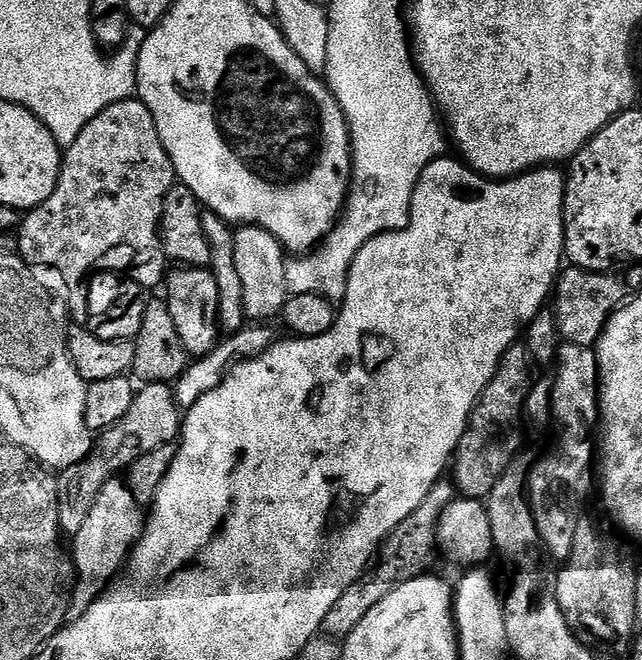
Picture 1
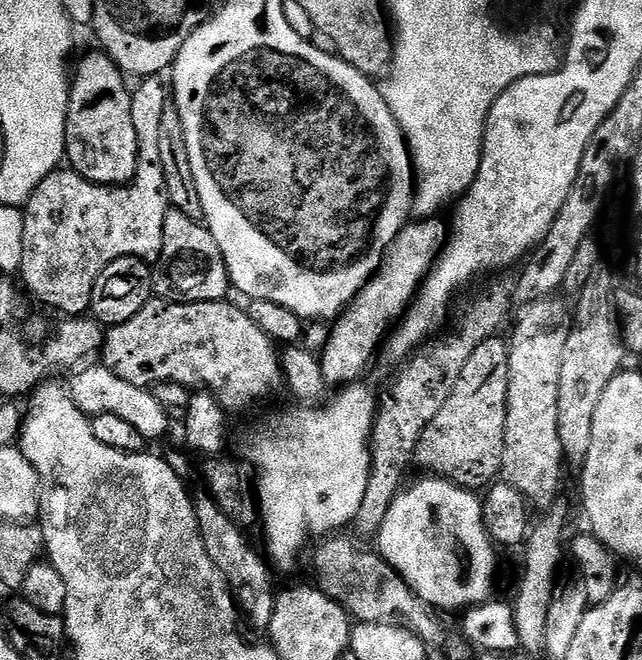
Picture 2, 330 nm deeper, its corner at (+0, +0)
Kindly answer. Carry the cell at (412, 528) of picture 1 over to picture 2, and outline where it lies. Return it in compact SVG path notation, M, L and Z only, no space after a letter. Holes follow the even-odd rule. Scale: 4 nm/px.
M503 335L491 336L482 342L470 354L470 362L462 366L462 378L458 378L458 386L454 386L454 394L450 394L438 411L434 420L421 434L415 454L415 467L425 468L433 472L440 480L449 480L460 490L481 490L492 479L501 475L503 462L503 446L506 438L507 396L510 390L510 362L508 361L509 341Z

